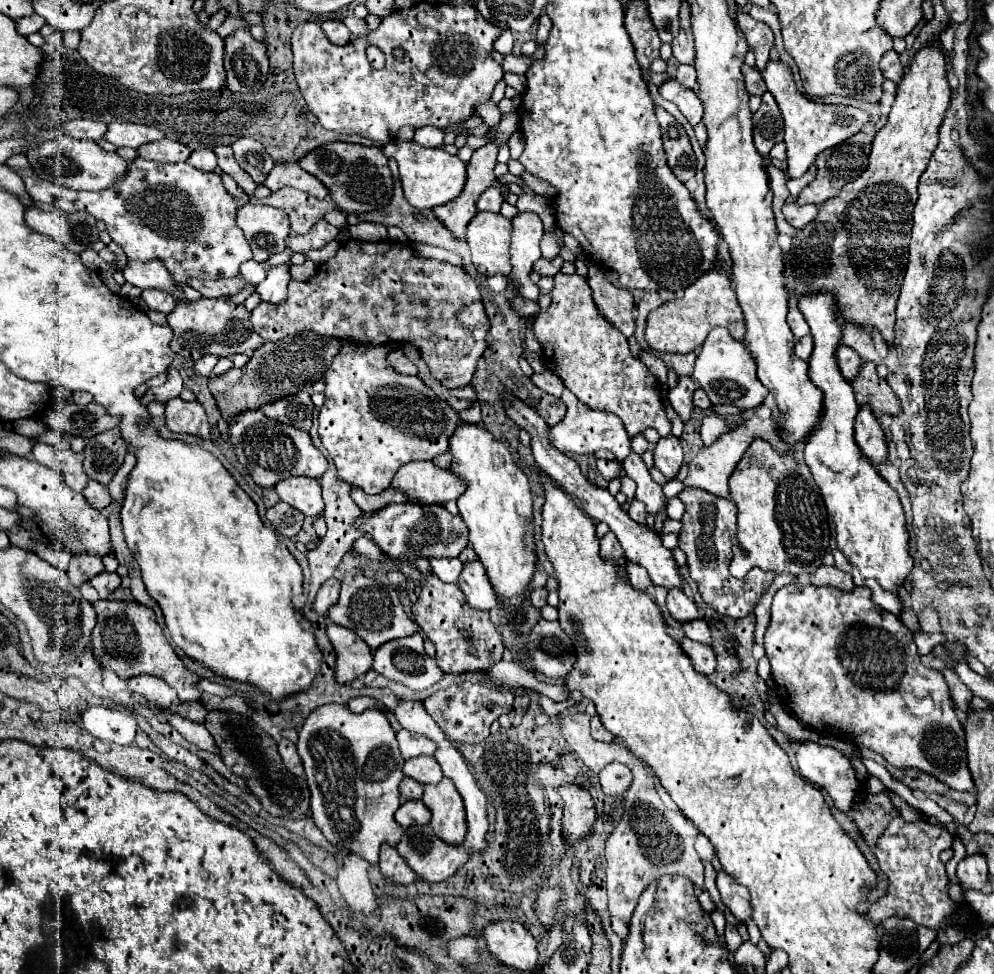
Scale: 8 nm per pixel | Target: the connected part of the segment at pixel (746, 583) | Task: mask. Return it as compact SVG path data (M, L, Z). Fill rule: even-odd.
M686 488L678 494L684 504L682 530L678 532L678 546L686 554L686 562L690 568L690 578L698 584L698 592L702 600L714 608L718 614L730 618L742 618L754 610L760 596L772 584L774 572L764 572L754 568L746 578L738 580L728 572L732 560L732 548L738 544L736 540L736 504L726 498L718 498L710 492L702 492L698 488Z

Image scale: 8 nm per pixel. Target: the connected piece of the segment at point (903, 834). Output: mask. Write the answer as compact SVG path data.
M894 818L882 838L876 844L876 858L880 868L888 876L888 892L876 904L870 906L868 918L880 922L884 918L906 916L920 926L936 930L938 926L944 928L944 922L960 910L948 898L948 878L944 864L940 862L938 854L950 848L954 836L942 826L930 826L926 822L906 822L904 818Z

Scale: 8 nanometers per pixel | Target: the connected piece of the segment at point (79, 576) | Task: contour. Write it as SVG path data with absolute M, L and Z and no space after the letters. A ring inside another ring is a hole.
M78 552L76 556L72 556L70 560L70 568L68 568L68 578L72 580L74 586L90 580L92 576L104 572L104 564L100 556L92 556L90 552Z

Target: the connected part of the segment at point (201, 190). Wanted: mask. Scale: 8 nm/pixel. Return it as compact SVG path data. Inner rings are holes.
M136 158L130 164L130 170L124 176L124 180L100 192L70 190L66 186L52 184L36 176L30 168L20 170L18 174L22 176L26 192L30 194L32 200L58 206L66 212L76 212L76 210L90 212L96 220L104 220L108 224L112 240L122 246L122 250L130 260L142 260L142 262L160 260L168 268L168 272L172 272L172 278L178 282L186 282L188 278L212 278L212 280L232 278L240 274L240 264L252 258L250 246L242 230L236 226L236 202L226 192L220 176L214 172L200 172L198 168L192 168L188 162L160 164Z

